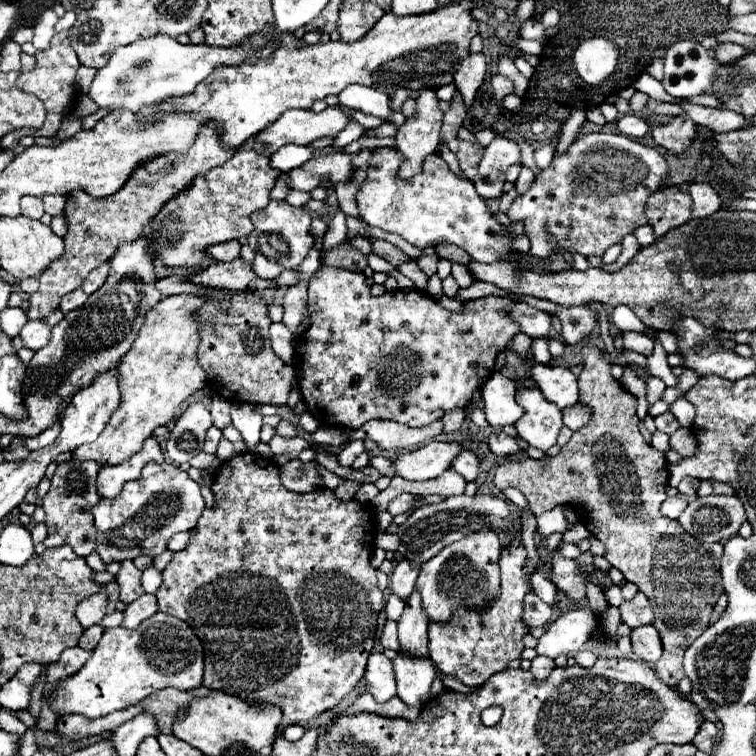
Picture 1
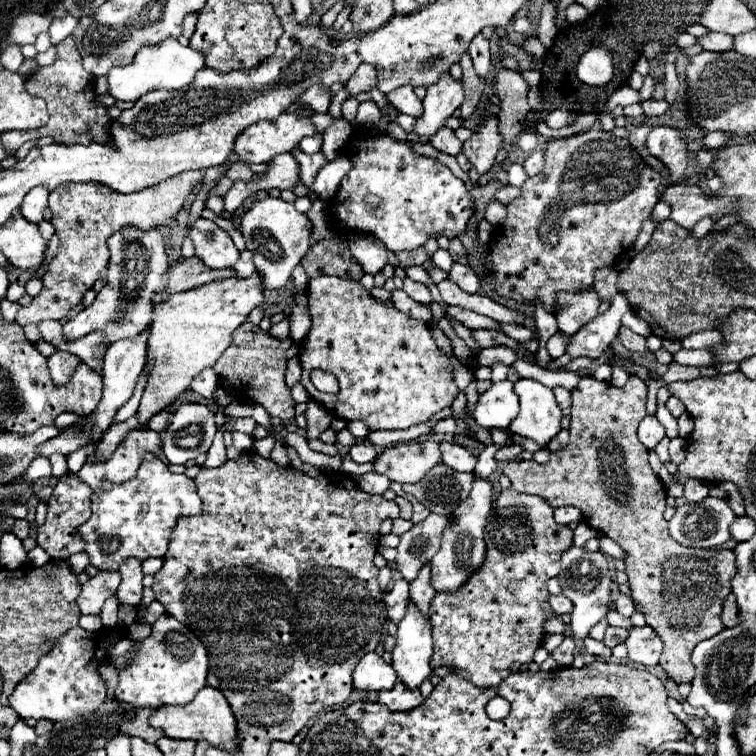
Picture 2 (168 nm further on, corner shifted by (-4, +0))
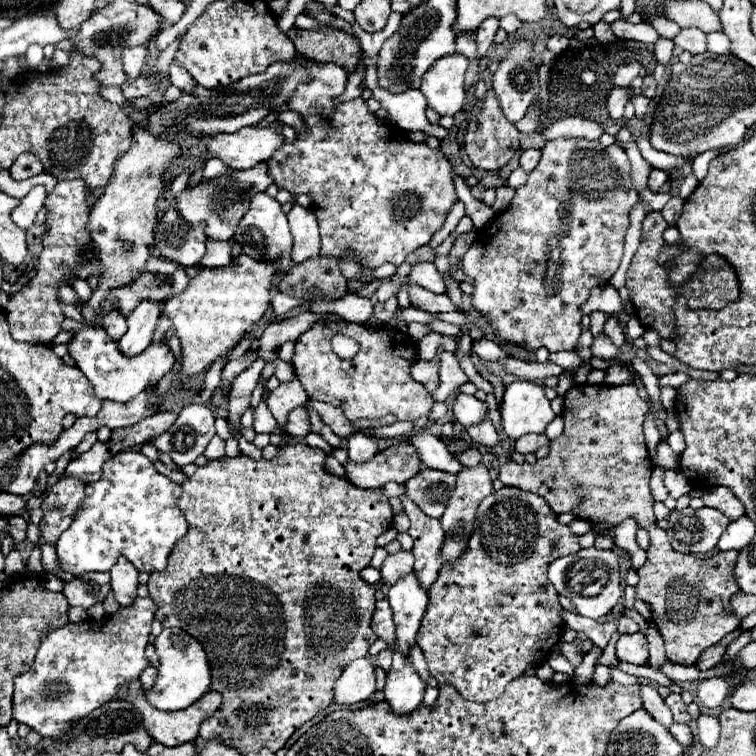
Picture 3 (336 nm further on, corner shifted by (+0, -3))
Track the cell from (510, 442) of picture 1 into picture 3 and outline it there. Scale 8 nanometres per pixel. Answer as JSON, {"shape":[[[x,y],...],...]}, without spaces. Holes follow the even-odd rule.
{"shape":[[[484,420],[484,424],[478,424],[478,426],[472,426],[472,428],[466,428],[468,434],[472,436],[474,442],[478,444],[484,444],[484,446],[496,446],[500,442],[500,436],[494,428],[494,424],[490,420]]]}

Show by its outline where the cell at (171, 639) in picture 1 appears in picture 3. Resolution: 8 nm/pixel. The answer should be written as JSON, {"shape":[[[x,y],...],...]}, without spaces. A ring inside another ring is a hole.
{"shape":[[[164,628],[154,640],[154,648],[160,658],[158,676],[154,680],[154,686],[144,692],[146,700],[154,708],[162,712],[184,710],[190,704],[194,704],[204,692],[208,692],[210,688],[208,660],[202,646],[192,636],[188,636],[188,632],[184,632],[182,628]]]}

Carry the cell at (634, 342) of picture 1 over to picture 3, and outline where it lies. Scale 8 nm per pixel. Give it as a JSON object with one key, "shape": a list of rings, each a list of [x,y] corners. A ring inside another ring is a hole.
{"shape":[[[610,316],[610,318],[606,320],[604,334],[610,336],[610,338],[614,340],[616,346],[622,346],[622,344],[624,344],[624,332],[620,330],[620,326],[618,326],[618,318],[616,318],[616,316]]]}

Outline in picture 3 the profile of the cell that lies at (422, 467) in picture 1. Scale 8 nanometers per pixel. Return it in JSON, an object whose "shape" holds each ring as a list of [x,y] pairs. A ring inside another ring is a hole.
{"shape":[[[408,442],[394,444],[382,452],[378,452],[372,460],[364,464],[346,462],[346,476],[358,488],[382,488],[388,482],[404,484],[420,472],[420,456],[416,448]]]}

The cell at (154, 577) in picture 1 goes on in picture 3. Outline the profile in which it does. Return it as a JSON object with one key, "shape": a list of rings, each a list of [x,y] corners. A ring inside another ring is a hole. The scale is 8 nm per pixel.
{"shape":[[[150,596],[136,598],[132,606],[120,608],[116,614],[104,616],[104,620],[100,622],[88,620],[80,624],[66,624],[64,628],[44,638],[38,648],[34,666],[28,672],[16,676],[14,680],[14,698],[12,698],[14,720],[28,724],[42,736],[58,736],[60,732],[64,732],[64,728],[88,716],[88,712],[92,712],[94,708],[100,708],[102,704],[116,698],[118,694],[126,694],[122,684],[132,678],[138,678],[142,670],[148,666],[144,648],[148,644],[154,612],[156,612],[156,604],[152,602]]]}

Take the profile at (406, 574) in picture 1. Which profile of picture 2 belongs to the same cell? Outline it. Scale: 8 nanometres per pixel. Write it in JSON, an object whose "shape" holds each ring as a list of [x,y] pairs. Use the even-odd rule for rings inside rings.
{"shape":[[[398,579],[392,587],[392,591],[384,593],[382,601],[386,603],[386,613],[388,613],[388,621],[392,623],[400,623],[400,619],[406,613],[408,607],[408,581]]]}

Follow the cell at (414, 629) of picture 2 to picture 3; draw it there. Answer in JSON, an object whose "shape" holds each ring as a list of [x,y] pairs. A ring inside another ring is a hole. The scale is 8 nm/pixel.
{"shape":[[[414,574],[398,580],[388,590],[388,602],[394,612],[396,644],[394,652],[400,652],[404,660],[410,660],[410,650],[416,646],[416,634],[420,630],[422,616],[426,612],[428,594],[420,588]]]}

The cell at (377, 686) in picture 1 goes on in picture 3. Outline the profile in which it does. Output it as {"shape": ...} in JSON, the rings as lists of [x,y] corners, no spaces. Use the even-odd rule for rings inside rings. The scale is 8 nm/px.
{"shape":[[[358,658],[346,664],[334,688],[336,704],[356,704],[368,700],[376,692],[374,664],[368,658]]]}

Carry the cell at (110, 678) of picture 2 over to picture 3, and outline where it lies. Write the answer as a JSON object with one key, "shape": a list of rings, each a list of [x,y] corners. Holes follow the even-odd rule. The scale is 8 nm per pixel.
{"shape":[[[138,678],[128,684],[128,694],[124,696],[124,700],[126,700],[126,702],[132,702],[132,704],[140,710],[142,720],[144,720],[144,728],[148,730],[148,734],[150,734],[156,742],[166,744],[166,746],[178,746],[178,744],[194,742],[196,736],[198,736],[198,728],[200,728],[202,720],[210,718],[210,716],[220,708],[220,704],[222,704],[222,696],[216,694],[214,690],[208,690],[200,700],[196,700],[192,706],[188,706],[188,708],[180,710],[180,712],[160,712],[160,710],[152,708],[152,706],[144,700],[142,684],[140,684]]]}

